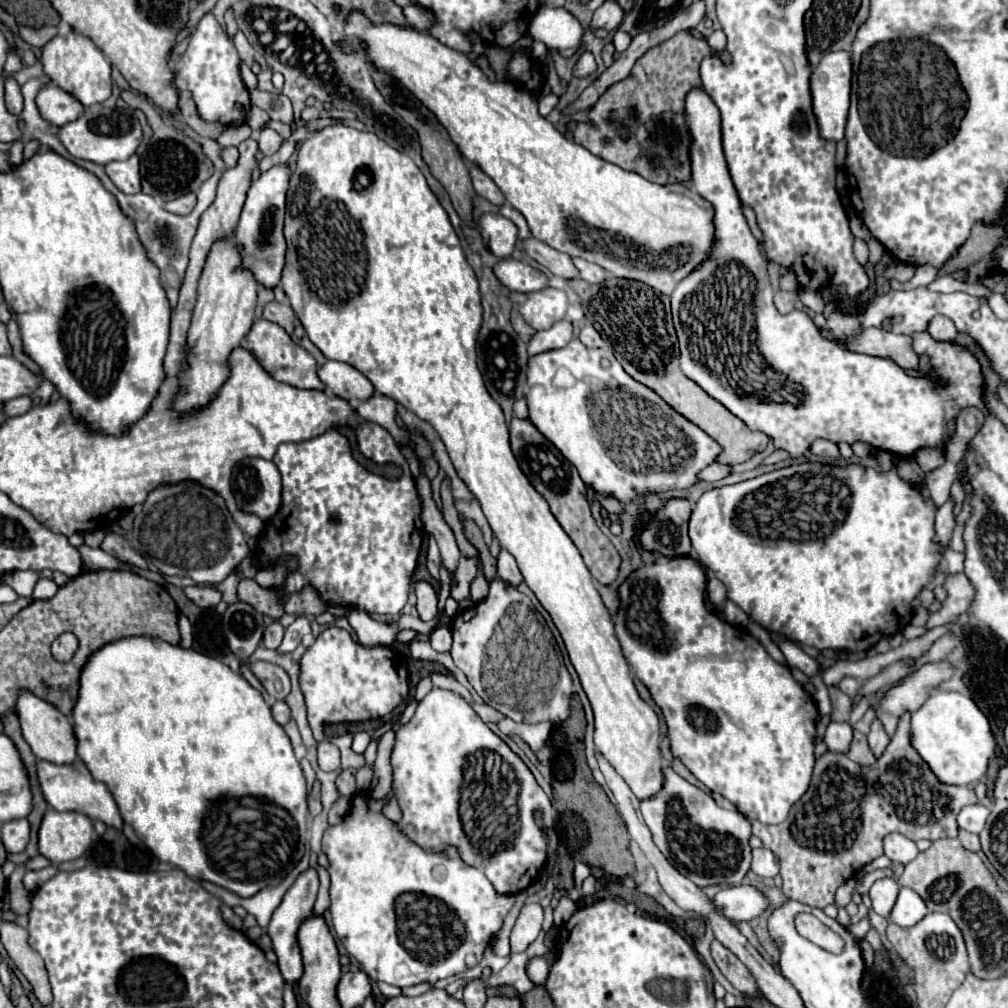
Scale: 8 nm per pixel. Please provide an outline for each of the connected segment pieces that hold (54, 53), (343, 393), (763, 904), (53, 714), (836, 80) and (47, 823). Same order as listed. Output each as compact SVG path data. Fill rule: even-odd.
M77 32L55 36L51 42L47 42L43 46L41 62L49 80L55 82L61 90L69 92L85 108L91 108L93 104L101 104L111 96L111 64L89 38Z
M327 360L317 374L333 394L345 400L367 400L375 392L373 384L357 368L343 362Z
M733 886L715 894L713 904L727 920L753 920L767 908L767 898L753 886Z
M23 690L17 700L17 716L21 722L23 738L27 740L27 744L31 746L33 754L39 760L47 760L53 764L71 764L77 758L77 738L73 736L73 724L57 708L53 708L45 700L33 696L31 692Z
M829 52L827 56L823 56L821 62L811 72L809 90L811 90L813 116L817 120L819 136L823 140L829 140L829 142L843 140L847 110L849 110L849 94L851 94L851 58L849 58L849 52Z
M47 810L39 828L39 852L55 862L75 860L85 854L93 838L93 822L79 812Z

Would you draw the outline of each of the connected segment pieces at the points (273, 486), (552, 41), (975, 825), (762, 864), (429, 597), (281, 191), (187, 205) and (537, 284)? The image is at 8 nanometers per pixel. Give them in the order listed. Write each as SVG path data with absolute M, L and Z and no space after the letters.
M245 458L241 464L233 466L231 490L241 510L257 514L263 522L267 522L281 504L281 474L271 460L263 458Z
M540 6L529 22L529 34L547 48L557 48L563 56L571 56L581 44L581 26L565 8Z
M971 804L971 806L965 806L959 816L957 816L957 826L961 830L967 830L967 832L973 832L973 834L979 834L985 826L985 820L989 816L989 808L981 806L981 804Z
M759 848L753 850L753 862L751 862L751 870L761 876L761 878L773 878L779 874L779 860L777 856L767 850L767 848Z
M417 582L415 584L415 594L417 594L417 612L423 622L429 622L437 618L437 604L435 604L435 590L427 582Z
M277 164L263 172L247 192L247 200L235 230L235 240L241 244L243 266L249 268L255 280L267 288L275 288L281 280L285 264L285 238L283 238L283 216L285 216L285 194L289 188L289 176L293 174L291 164Z
M189 192L185 196L179 196L177 200L171 200L171 202L165 202L165 210L173 212L173 214L189 214L195 206L195 194Z
M501 258L493 266L493 272L511 292L535 292L547 286L547 276L543 272L515 258Z

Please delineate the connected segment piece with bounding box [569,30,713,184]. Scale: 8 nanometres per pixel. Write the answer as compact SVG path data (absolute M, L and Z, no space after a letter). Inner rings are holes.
M687 30L677 32L667 42L651 48L637 60L629 78L607 88L607 92L597 100L589 112L593 124L569 124L573 140L591 154L617 164L623 170L637 172L651 182L673 184L689 180L691 138L685 128L683 106L685 94L693 86L701 86L699 64L709 54L713 54L709 44L703 38L695 38ZM631 110L639 116L635 122L629 120ZM619 124L625 128L619 128Z

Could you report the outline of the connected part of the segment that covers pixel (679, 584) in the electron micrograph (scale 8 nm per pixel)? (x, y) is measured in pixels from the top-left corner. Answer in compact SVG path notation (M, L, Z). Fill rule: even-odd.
M677 556L667 562L653 562L653 564L643 564L635 572L631 572L625 582L617 588L619 594L619 610L611 618L615 624L615 634L619 638L621 650L625 660L629 662L633 676L637 676L653 696L655 704L661 708L665 722L667 722L667 738L671 744L671 754L681 760L691 774L703 782L709 790L715 794L721 794L727 798L743 816L749 820L759 820L763 824L781 824L785 816L789 814L789 808L807 792L809 782L811 782L811 772L815 764L813 748L815 748L815 718L817 718L817 706L813 698L803 690L803 686L791 676L789 666L775 662L765 648L743 628L735 628L723 620L719 620L715 614L707 610L707 620L705 620L705 570L701 564L689 556Z

